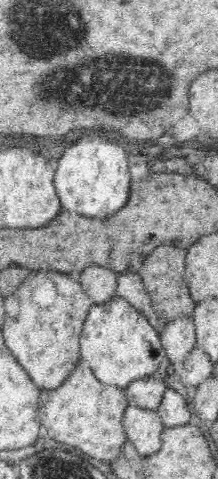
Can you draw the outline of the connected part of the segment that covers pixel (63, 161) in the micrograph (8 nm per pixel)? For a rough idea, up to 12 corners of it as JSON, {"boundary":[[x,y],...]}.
{"boundary":[[85,134],[57,158],[63,208],[110,216],[129,196],[127,152]]}

